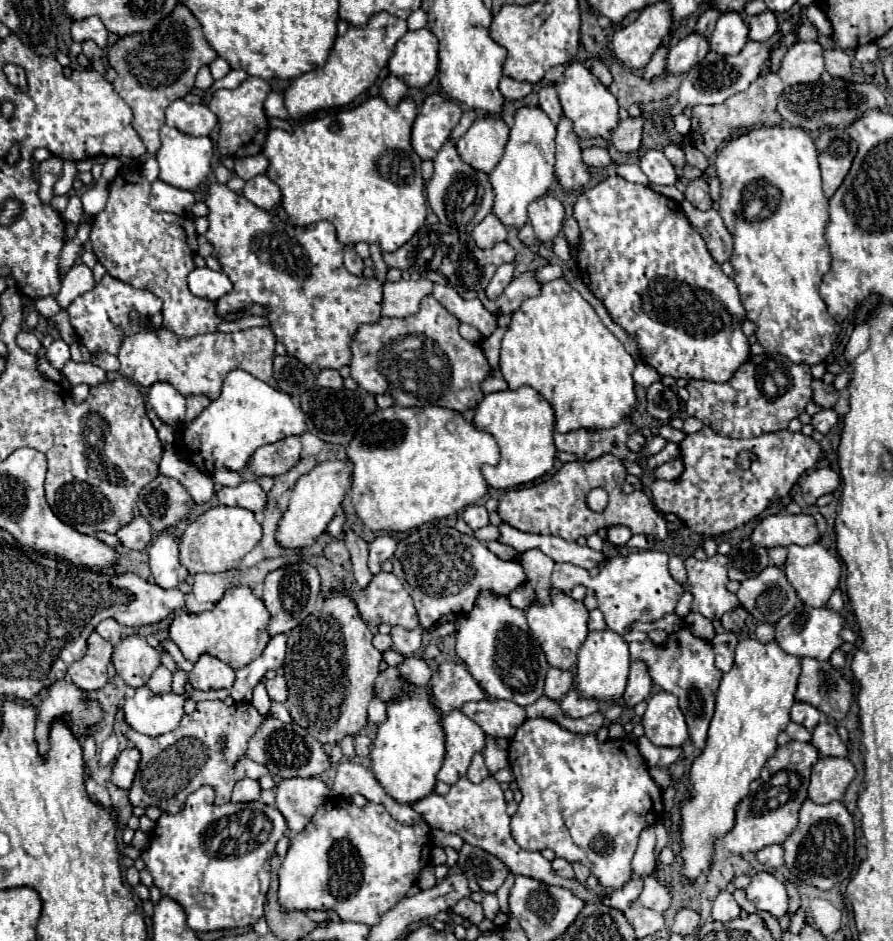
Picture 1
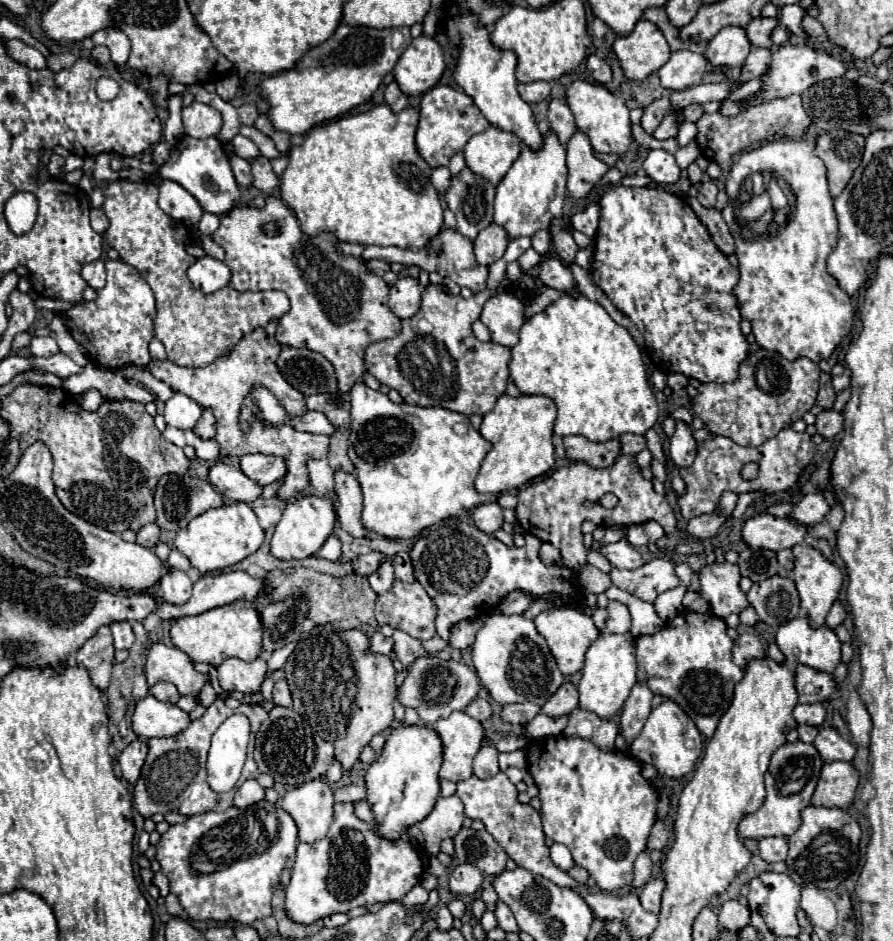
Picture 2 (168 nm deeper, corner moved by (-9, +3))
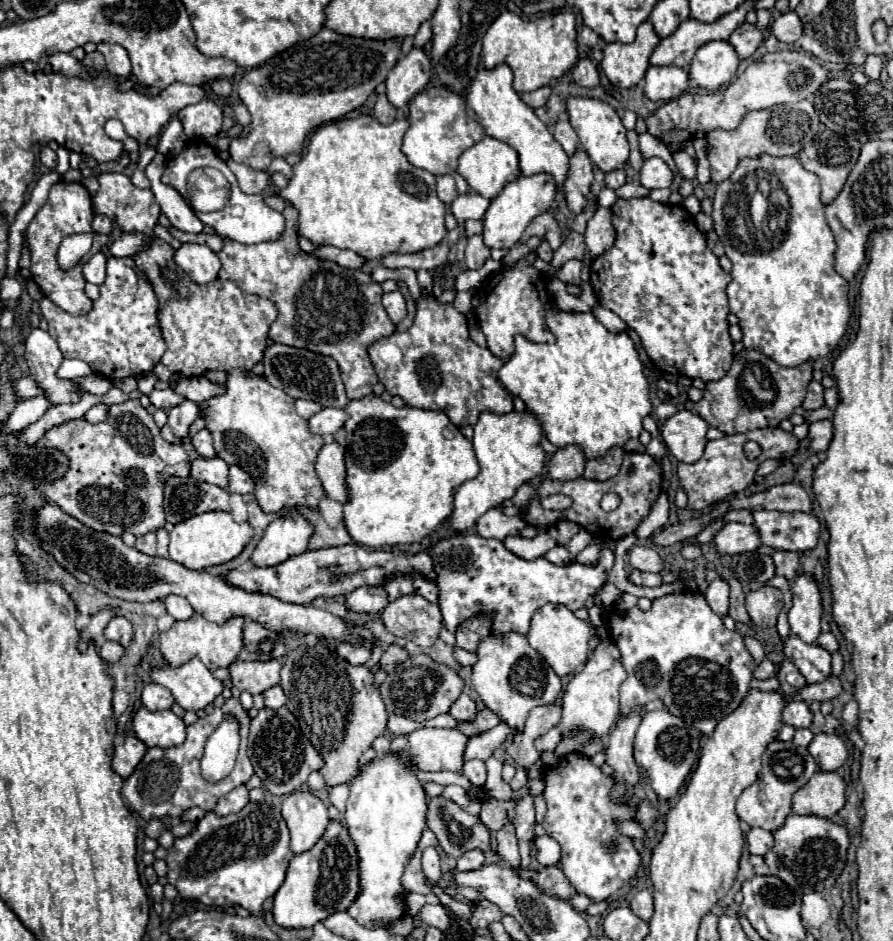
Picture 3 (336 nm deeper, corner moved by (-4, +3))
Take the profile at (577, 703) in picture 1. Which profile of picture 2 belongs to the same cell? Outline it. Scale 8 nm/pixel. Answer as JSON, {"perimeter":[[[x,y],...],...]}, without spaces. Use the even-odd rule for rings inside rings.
{"perimeter":[[[543,712],[537,714],[527,726],[525,726],[525,736],[527,738],[553,738],[559,736],[565,726],[567,726],[569,716],[545,716]]]}

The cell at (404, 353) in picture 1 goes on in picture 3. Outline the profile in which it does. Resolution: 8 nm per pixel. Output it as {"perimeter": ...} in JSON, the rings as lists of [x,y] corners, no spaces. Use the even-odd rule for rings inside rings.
{"perimeter":[[[434,296],[420,298],[412,328],[378,340],[370,346],[368,354],[378,380],[386,386],[390,396],[400,396],[408,406],[440,410],[458,428],[466,424],[474,426],[480,412],[512,412],[512,396],[498,382],[498,370],[504,362],[488,348],[474,344],[468,336],[464,314],[460,314],[452,304],[438,302]],[[384,344],[394,344],[398,356],[382,358]]]}

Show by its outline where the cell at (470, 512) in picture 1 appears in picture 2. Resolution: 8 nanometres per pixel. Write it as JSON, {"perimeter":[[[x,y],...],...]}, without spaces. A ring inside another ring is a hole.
{"perimeter":[[[489,502],[489,504],[481,504],[473,510],[473,522],[475,526],[485,532],[485,534],[493,534],[495,530],[501,528],[503,524],[503,510],[499,504]]]}

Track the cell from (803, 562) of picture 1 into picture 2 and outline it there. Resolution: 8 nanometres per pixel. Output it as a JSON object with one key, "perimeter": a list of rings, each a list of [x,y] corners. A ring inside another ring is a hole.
{"perimeter":[[[793,546],[793,554],[795,554],[795,568],[793,568],[793,580],[797,584],[799,590],[799,598],[801,598],[801,608],[805,608],[807,616],[811,618],[813,626],[821,626],[825,624],[825,616],[831,610],[833,602],[839,596],[839,590],[843,586],[843,572],[829,562],[817,548],[813,546]]]}

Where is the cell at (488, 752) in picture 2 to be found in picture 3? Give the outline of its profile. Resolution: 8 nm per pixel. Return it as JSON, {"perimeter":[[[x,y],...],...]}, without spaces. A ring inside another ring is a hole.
{"perimeter":[[[468,760],[462,768],[462,774],[476,786],[484,786],[486,782],[486,766],[482,760]]]}

